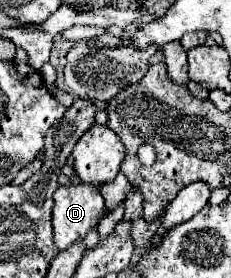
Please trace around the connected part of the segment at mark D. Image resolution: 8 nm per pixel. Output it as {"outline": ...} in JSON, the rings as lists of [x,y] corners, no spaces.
{"outline":[[[65,185],[55,191],[55,205],[53,205],[53,241],[59,251],[67,249],[69,245],[83,241],[85,235],[95,229],[101,219],[105,217],[105,199],[95,185]]]}

